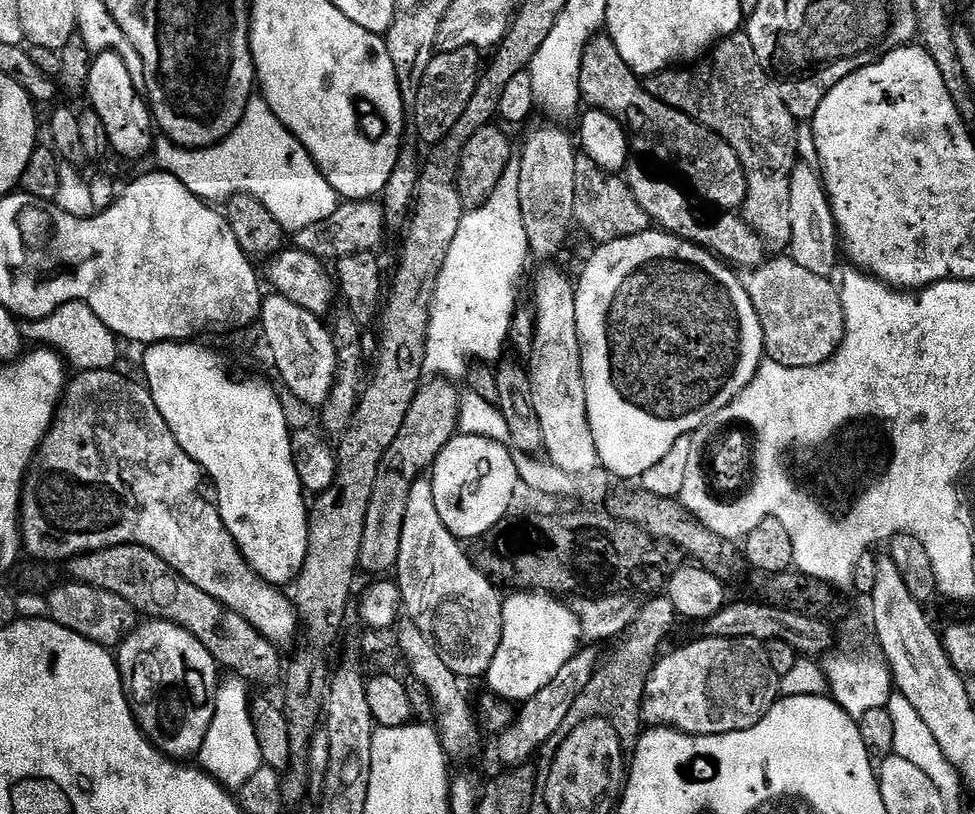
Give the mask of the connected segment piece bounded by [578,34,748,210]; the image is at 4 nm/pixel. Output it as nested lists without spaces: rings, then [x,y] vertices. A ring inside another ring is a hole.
[[[607,34],[595,35],[585,46],[578,96],[585,100],[589,109],[607,112],[620,123],[628,136],[628,147],[635,155],[637,152],[640,156],[649,156],[657,160],[652,161],[657,165],[669,164],[673,173],[681,172],[688,179],[687,187],[693,193],[696,191],[706,203],[720,208],[716,210],[743,209],[748,187],[742,166],[732,149],[696,120],[658,102],[643,90],[636,73],[622,62],[622,56]]]

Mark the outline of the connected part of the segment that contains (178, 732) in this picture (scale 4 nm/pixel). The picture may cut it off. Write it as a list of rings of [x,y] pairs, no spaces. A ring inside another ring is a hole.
[[[153,620],[137,623],[129,636],[124,637],[119,645],[118,676],[124,681],[126,702],[132,708],[135,723],[141,733],[148,737],[148,742],[163,752],[165,757],[176,762],[184,762],[187,756],[195,757],[199,753],[211,719],[214,718],[214,697],[218,689],[218,665],[212,655],[184,628],[168,620]]]

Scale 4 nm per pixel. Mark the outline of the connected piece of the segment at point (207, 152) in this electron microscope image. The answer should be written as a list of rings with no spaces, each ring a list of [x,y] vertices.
[[[262,98],[249,100],[240,124],[226,139],[209,148],[182,148],[167,138],[160,138],[154,144],[155,167],[162,172],[169,172],[190,194],[200,197],[205,202],[227,202],[237,194],[253,196],[274,216],[285,233],[294,234],[319,220],[330,218],[334,214],[338,197],[336,191],[326,182],[319,168],[312,161],[312,156],[292,137],[288,127],[270,110]]]

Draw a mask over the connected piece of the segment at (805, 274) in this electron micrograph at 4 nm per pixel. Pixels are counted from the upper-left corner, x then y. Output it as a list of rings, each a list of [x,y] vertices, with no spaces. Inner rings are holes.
[[[791,258],[771,260],[751,269],[742,280],[742,290],[750,296],[761,322],[765,357],[784,368],[821,364],[836,352],[842,335],[833,289],[828,289],[829,281],[825,277],[798,266]]]

